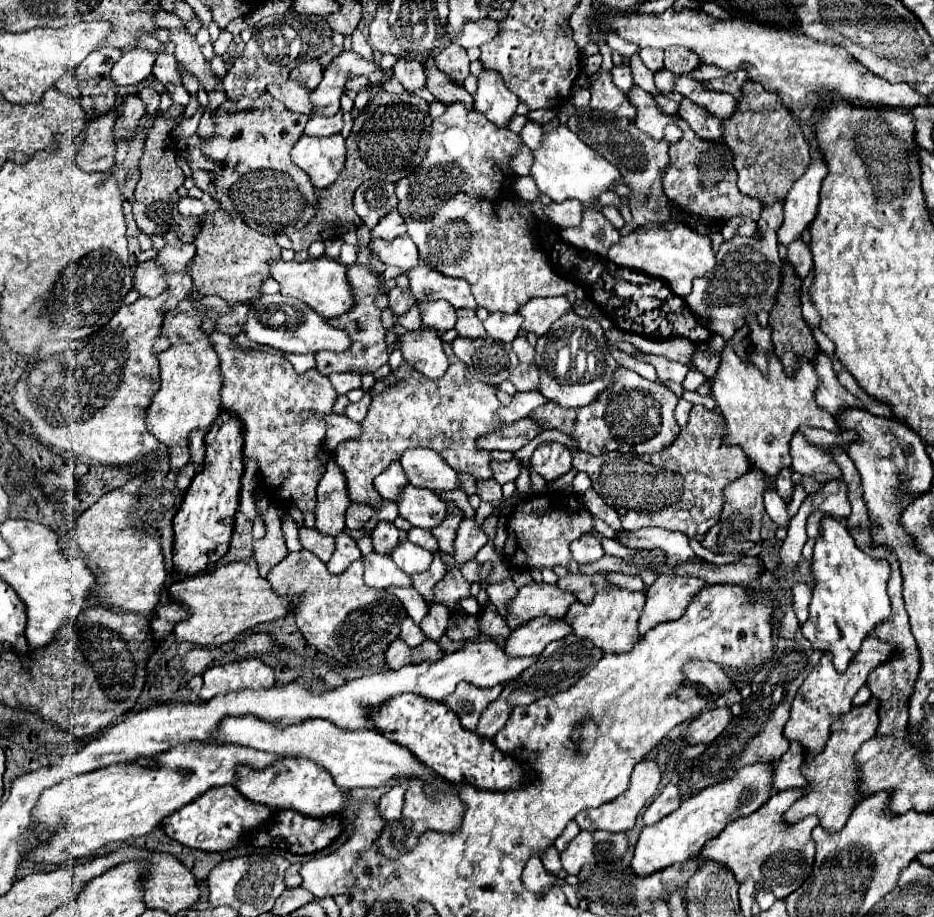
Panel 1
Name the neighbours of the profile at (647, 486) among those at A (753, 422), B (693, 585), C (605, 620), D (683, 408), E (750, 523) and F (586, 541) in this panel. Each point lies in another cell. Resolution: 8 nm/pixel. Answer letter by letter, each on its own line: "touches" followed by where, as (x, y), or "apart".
A: touches (732, 445)
B: apart
C: apart
D: touches (688, 418)
E: touches (726, 486)
F: apart

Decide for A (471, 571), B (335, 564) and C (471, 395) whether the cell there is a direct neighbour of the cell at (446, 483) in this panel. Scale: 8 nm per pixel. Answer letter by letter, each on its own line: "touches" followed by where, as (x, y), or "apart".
A: apart
B: apart
C: touches (435, 452)

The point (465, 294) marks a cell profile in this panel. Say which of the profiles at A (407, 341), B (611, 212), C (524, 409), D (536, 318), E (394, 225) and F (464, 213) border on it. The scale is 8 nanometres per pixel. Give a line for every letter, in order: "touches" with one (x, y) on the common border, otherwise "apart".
A: apart
B: apart
C: apart
D: apart
E: apart
F: touches (453, 277)

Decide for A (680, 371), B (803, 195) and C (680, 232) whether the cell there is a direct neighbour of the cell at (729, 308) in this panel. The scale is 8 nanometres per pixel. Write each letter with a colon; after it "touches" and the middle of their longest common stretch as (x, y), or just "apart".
A: apart
B: touches (781, 223)
C: touches (700, 276)

